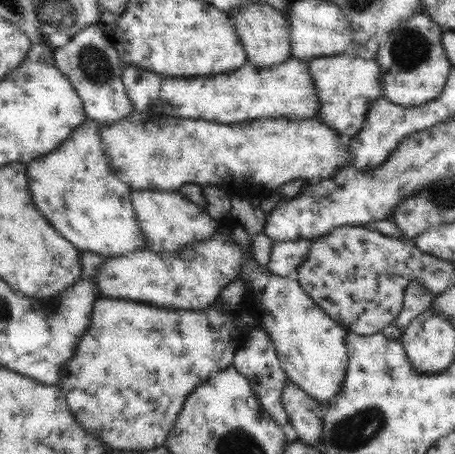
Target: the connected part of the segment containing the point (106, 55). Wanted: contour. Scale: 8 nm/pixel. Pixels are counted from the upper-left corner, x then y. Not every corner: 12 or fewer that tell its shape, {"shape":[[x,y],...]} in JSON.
{"shape":[[98,24],[52,48],[87,118],[131,114],[124,66]]}

